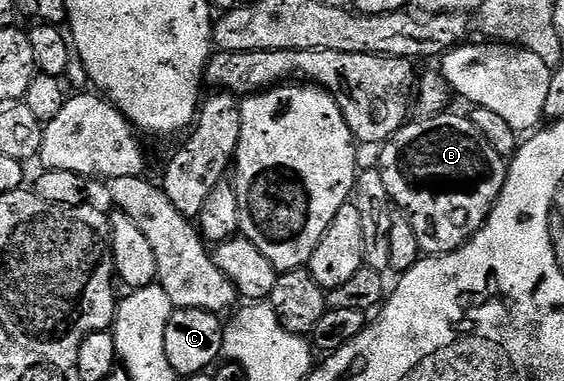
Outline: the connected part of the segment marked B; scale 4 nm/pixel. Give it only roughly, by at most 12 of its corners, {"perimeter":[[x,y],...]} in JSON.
{"perimeter":[[472,118],[410,121],[379,170],[426,256],[484,227],[509,175]]}

